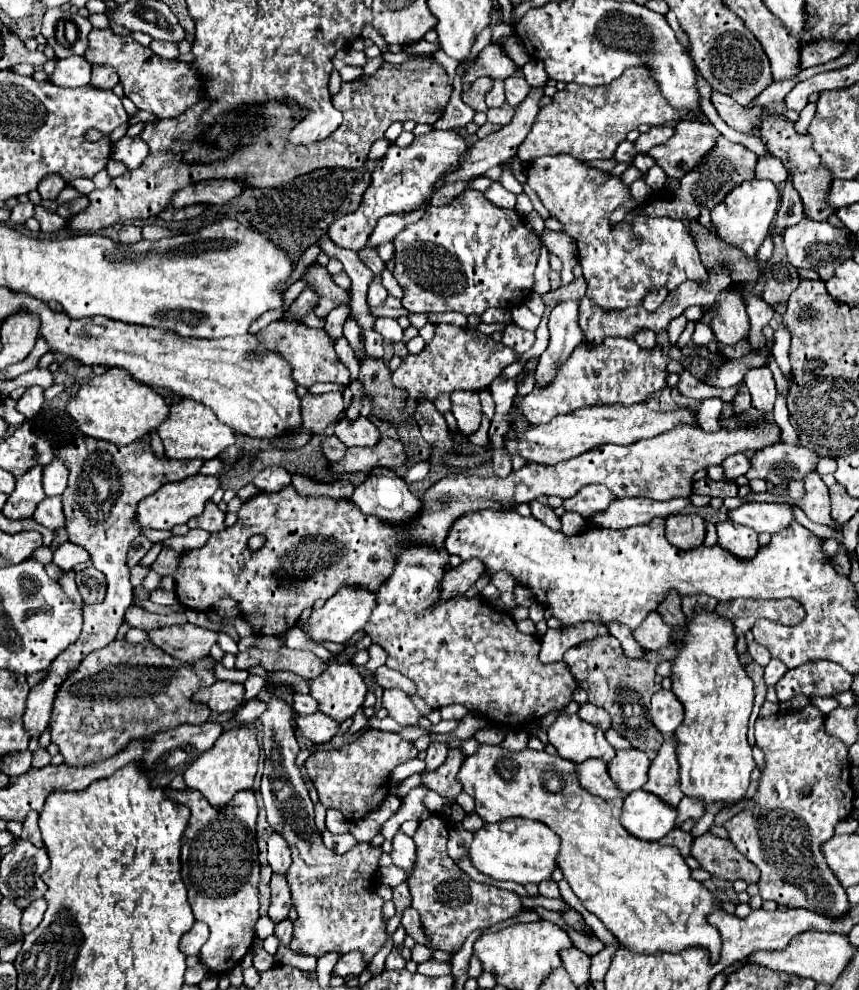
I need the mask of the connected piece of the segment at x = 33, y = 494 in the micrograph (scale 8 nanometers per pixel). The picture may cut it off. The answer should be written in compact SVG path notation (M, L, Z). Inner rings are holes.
M33 466L23 476L17 478L15 490L9 494L9 500L5 502L5 508L1 510L7 518L31 518L33 510L37 508L37 502L45 498L43 484L41 484L43 468Z

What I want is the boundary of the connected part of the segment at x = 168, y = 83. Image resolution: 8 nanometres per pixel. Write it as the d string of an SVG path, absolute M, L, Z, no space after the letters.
M111 28L93 30L89 34L89 48L85 52L85 58L91 64L105 64L115 68L125 88L125 96L139 110L145 110L157 118L177 118L199 100L201 82L197 72L189 64L179 64L179 60L157 58L157 54L153 54L147 47L143 48L129 34L117 36Z

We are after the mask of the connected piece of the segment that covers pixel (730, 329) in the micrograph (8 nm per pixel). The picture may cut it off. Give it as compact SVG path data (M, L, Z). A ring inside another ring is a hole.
M723 290L717 296L717 314L713 318L713 334L719 342L735 346L749 336L749 316L745 312L745 302L737 290Z

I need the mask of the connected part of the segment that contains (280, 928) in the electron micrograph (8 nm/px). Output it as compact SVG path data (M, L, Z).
M283 920L275 926L275 936L279 940L279 946L289 946L291 934L293 934L293 924L289 920Z

